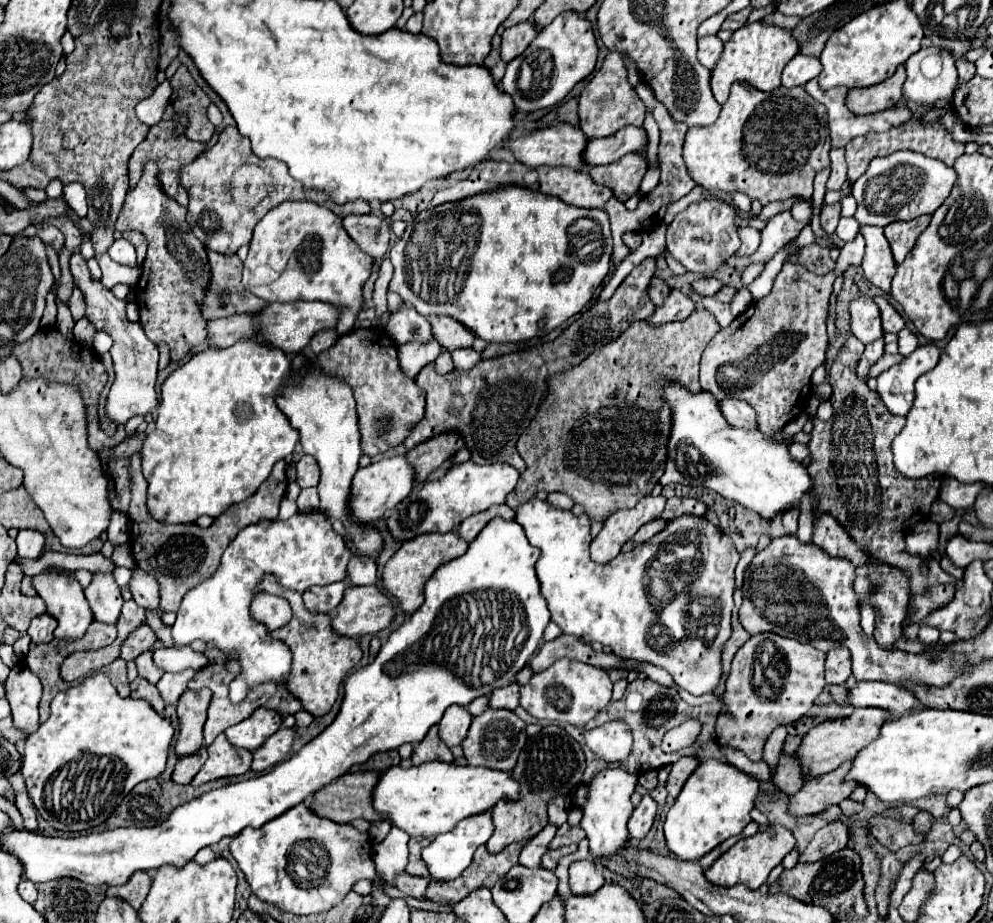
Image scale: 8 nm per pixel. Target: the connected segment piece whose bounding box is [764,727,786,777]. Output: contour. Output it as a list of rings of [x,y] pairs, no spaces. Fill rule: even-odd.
[[[778,727],[778,729],[774,729],[774,733],[768,737],[768,741],[766,741],[766,745],[764,745],[764,761],[766,761],[768,767],[770,767],[770,777],[776,773],[778,757],[780,757],[780,753],[782,753],[784,739],[786,739],[786,727]]]

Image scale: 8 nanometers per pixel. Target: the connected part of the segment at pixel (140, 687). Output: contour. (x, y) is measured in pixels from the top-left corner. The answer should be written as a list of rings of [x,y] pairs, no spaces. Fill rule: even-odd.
[[[136,677],[136,679],[130,683],[130,689],[132,689],[132,693],[130,693],[132,699],[144,699],[144,701],[148,701],[150,707],[152,707],[156,713],[162,713],[162,711],[164,711],[164,701],[162,701],[158,689],[156,689],[154,685],[150,685],[146,679]]]

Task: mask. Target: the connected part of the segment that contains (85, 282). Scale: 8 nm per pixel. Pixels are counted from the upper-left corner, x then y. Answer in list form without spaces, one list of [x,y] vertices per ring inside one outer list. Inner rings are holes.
[[[80,253],[70,255],[70,273],[74,279],[74,287],[78,287],[84,295],[86,319],[96,329],[110,333],[114,339],[110,353],[114,359],[116,379],[114,379],[114,385],[110,387],[108,401],[106,401],[106,411],[108,411],[110,419],[116,423],[126,423],[134,415],[150,413],[158,405],[156,391],[154,391],[156,371],[158,371],[158,347],[146,337],[144,329],[138,323],[130,323],[126,319],[126,301],[116,299],[114,293],[110,289],[106,289],[100,281],[92,281],[90,271],[86,267],[86,261]]]

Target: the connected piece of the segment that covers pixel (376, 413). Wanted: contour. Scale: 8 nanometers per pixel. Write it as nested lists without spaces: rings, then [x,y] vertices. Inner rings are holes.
[[[352,329],[342,335],[336,345],[322,351],[316,361],[326,373],[342,377],[352,387],[358,411],[360,447],[364,455],[376,457],[404,443],[410,431],[422,421],[424,393],[398,369],[396,345],[384,329]]]

